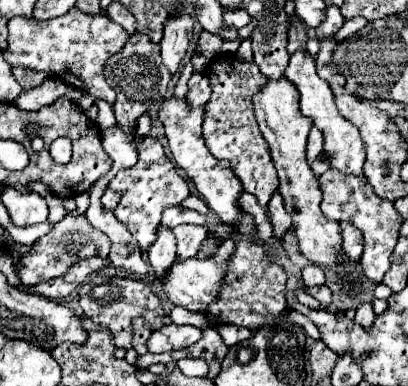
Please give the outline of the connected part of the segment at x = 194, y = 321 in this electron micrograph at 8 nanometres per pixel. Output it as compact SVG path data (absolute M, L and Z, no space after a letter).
M178 305L172 307L170 317L172 317L172 321L178 323L178 325L196 325L196 327L200 327L200 329L206 329L206 327L210 325L202 313L192 313L192 311L188 311L188 309L184 309L184 307L178 307Z

